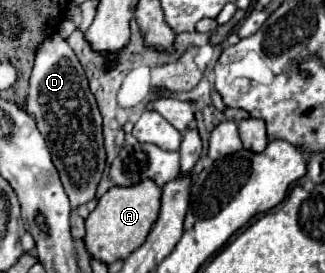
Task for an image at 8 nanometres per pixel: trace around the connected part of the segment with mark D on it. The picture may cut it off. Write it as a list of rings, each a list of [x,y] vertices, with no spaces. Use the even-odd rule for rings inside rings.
[[[58,33],[46,39],[36,51],[34,69],[30,75],[30,93],[24,103],[24,111],[36,119],[36,127],[48,143],[54,167],[60,173],[72,209],[94,199],[106,165],[102,115],[88,89],[88,81],[78,57]]]

